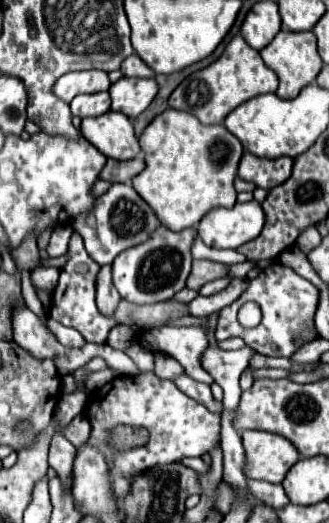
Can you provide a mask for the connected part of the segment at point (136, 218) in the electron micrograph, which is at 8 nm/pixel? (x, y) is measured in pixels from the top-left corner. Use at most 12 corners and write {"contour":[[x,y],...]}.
{"contour":[[111,185],[71,219],[89,257],[109,265],[159,219],[131,185]]}

